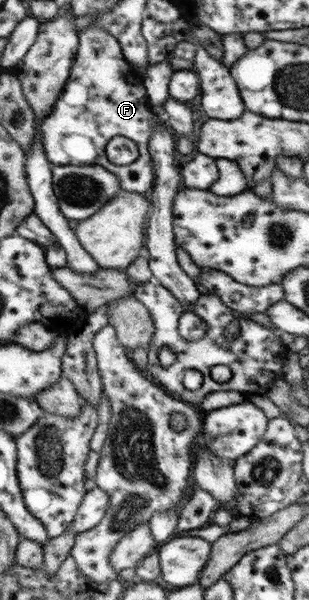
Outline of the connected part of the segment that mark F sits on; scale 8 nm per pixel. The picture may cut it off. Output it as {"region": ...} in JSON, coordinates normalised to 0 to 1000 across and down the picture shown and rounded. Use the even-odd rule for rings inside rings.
{"region":[[[294,38],[252,53],[256,80],[223,130],[168,188],[126,208],[149,262],[175,277],[330,275],[359,283],[408,320],[472,322],[502,305],[485,235],[502,215],[544,208],[485,187],[472,135],[401,95],[388,70],[350,52]],[[375,227],[440,237],[453,258],[421,275],[375,275],[340,258],[346,238]]]}

